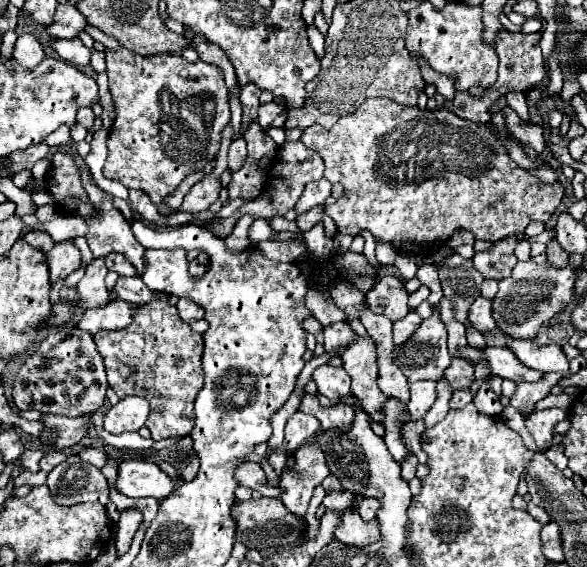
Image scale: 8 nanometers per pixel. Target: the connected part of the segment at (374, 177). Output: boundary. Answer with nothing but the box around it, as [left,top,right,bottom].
[300,99,564,257]

